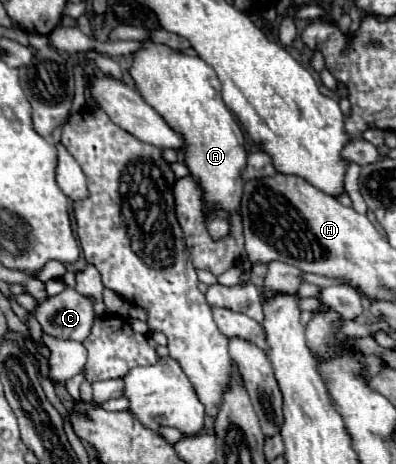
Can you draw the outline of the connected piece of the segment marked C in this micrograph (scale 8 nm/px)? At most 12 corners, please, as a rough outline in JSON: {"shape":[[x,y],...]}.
{"shape":[[67,287],[35,309],[43,333],[85,341],[93,301]]}

